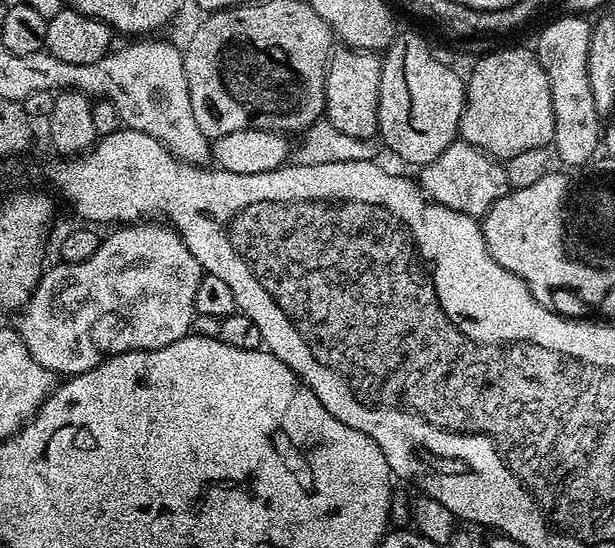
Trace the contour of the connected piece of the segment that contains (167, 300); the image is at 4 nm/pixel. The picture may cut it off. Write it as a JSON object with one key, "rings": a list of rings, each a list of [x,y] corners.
{"rings":[[[133,222],[109,232],[112,233],[109,236],[105,235],[101,239],[98,250],[94,252],[94,258],[77,264],[60,262],[57,263],[57,268],[52,268],[49,272],[47,269],[44,272],[36,284],[36,289],[32,291],[32,299],[28,301],[23,309],[22,315],[24,317],[21,318],[20,324],[18,323],[20,337],[26,342],[26,350],[30,350],[34,362],[46,366],[46,370],[50,370],[52,373],[59,374],[64,378],[76,376],[79,372],[90,370],[94,366],[101,364],[103,360],[108,359],[108,357],[117,356],[123,352],[149,352],[155,348],[165,348],[189,335],[194,328],[194,317],[196,316],[194,294],[198,294],[198,282],[202,275],[202,269],[200,263],[194,258],[194,254],[190,254],[186,242],[176,232],[175,228],[164,222]]]}

